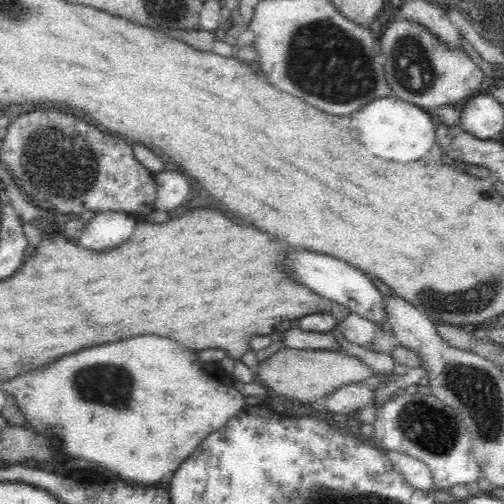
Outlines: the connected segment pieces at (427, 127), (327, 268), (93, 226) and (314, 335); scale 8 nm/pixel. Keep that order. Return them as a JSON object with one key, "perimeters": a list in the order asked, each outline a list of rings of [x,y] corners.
{"perimeters":[[[[392,96],[368,102],[352,114],[352,120],[360,142],[364,142],[364,146],[380,158],[412,162],[422,158],[436,144],[436,124],[433,118],[420,107]]],[[[289,249],[286,256],[288,258],[286,258],[286,264],[282,266],[282,269],[286,269],[286,275],[290,279],[294,279],[294,283],[310,289],[325,299],[344,305],[350,309],[351,313],[356,313],[372,322],[378,324],[386,320],[382,294],[370,281],[371,277],[359,268],[333,256],[308,250],[299,252]]],[[[99,212],[90,219],[81,237],[77,240],[82,248],[92,252],[112,250],[124,244],[134,232],[138,220],[126,213]]],[[[298,326],[280,331],[282,346],[298,350],[338,350],[340,343],[326,332],[306,332]]]]}

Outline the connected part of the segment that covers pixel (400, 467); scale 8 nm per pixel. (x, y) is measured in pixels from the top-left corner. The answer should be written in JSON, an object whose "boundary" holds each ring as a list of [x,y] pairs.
{"boundary":[[[386,451],[385,453],[408,484],[418,490],[435,490],[432,473],[424,462],[396,451]]]}

